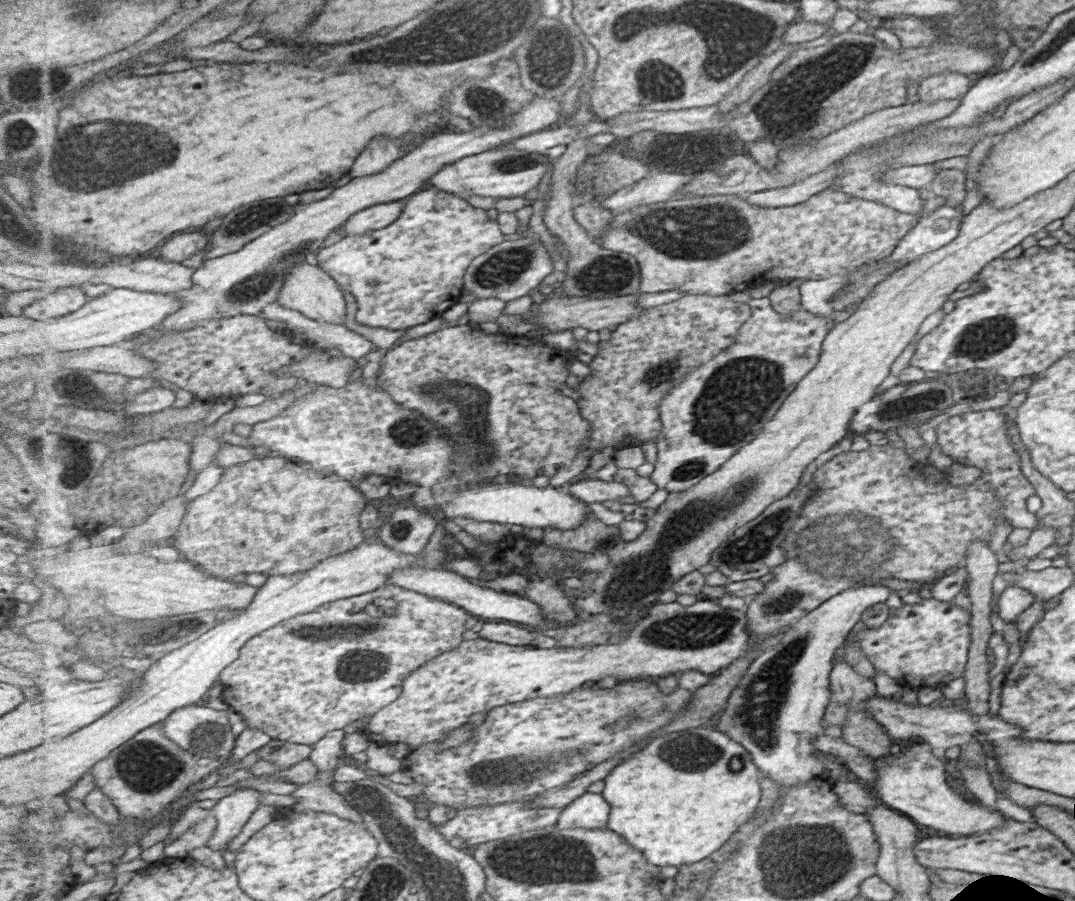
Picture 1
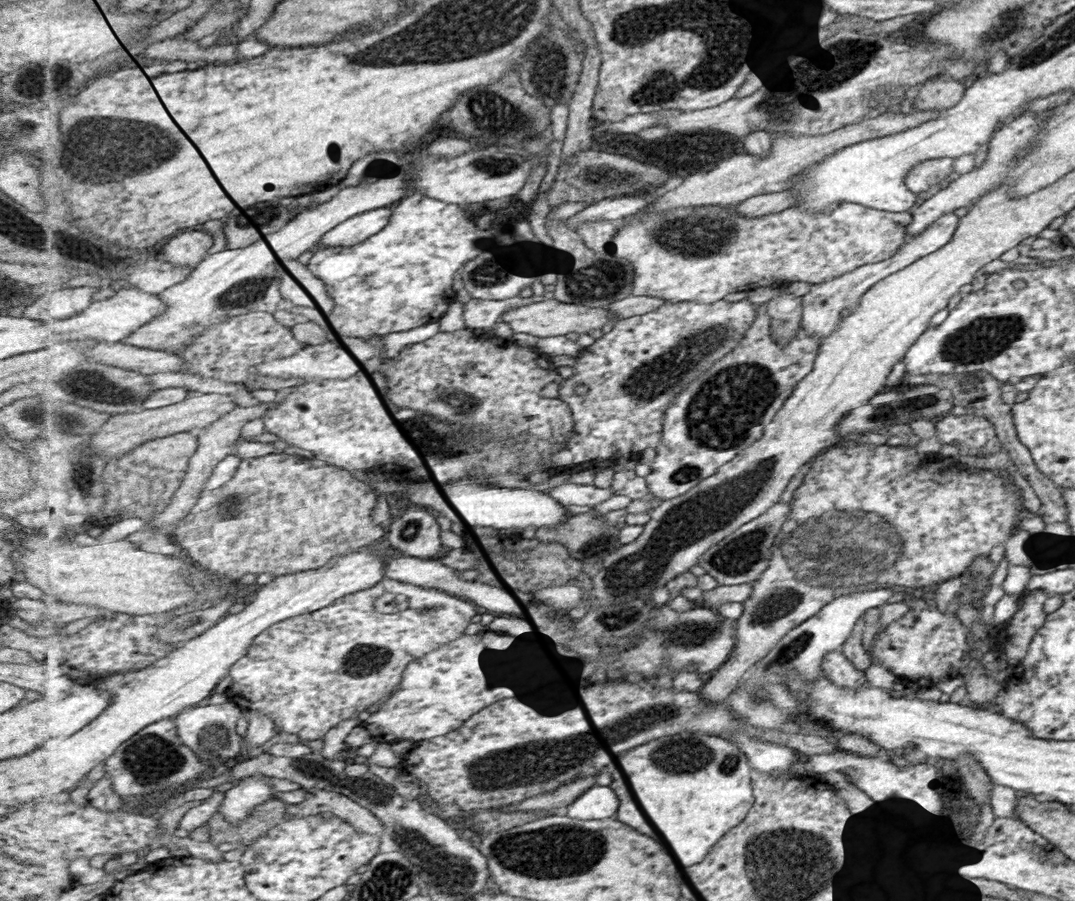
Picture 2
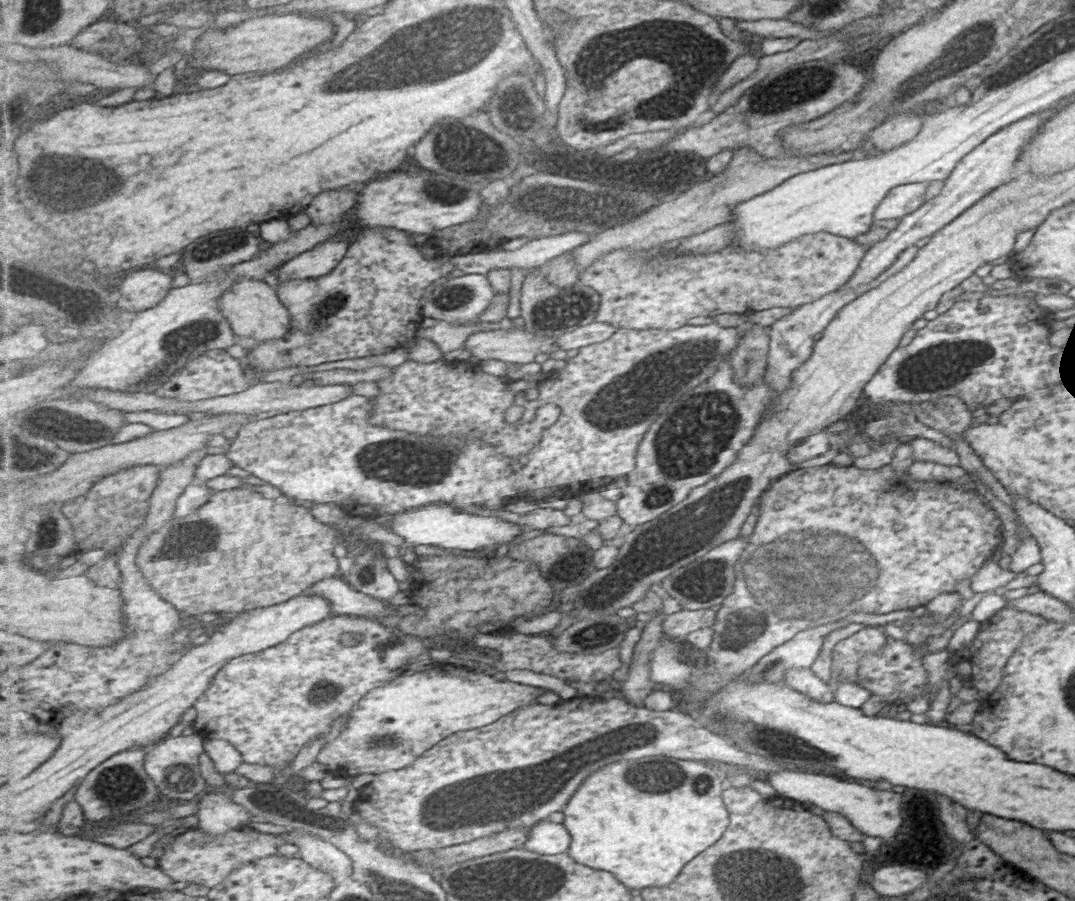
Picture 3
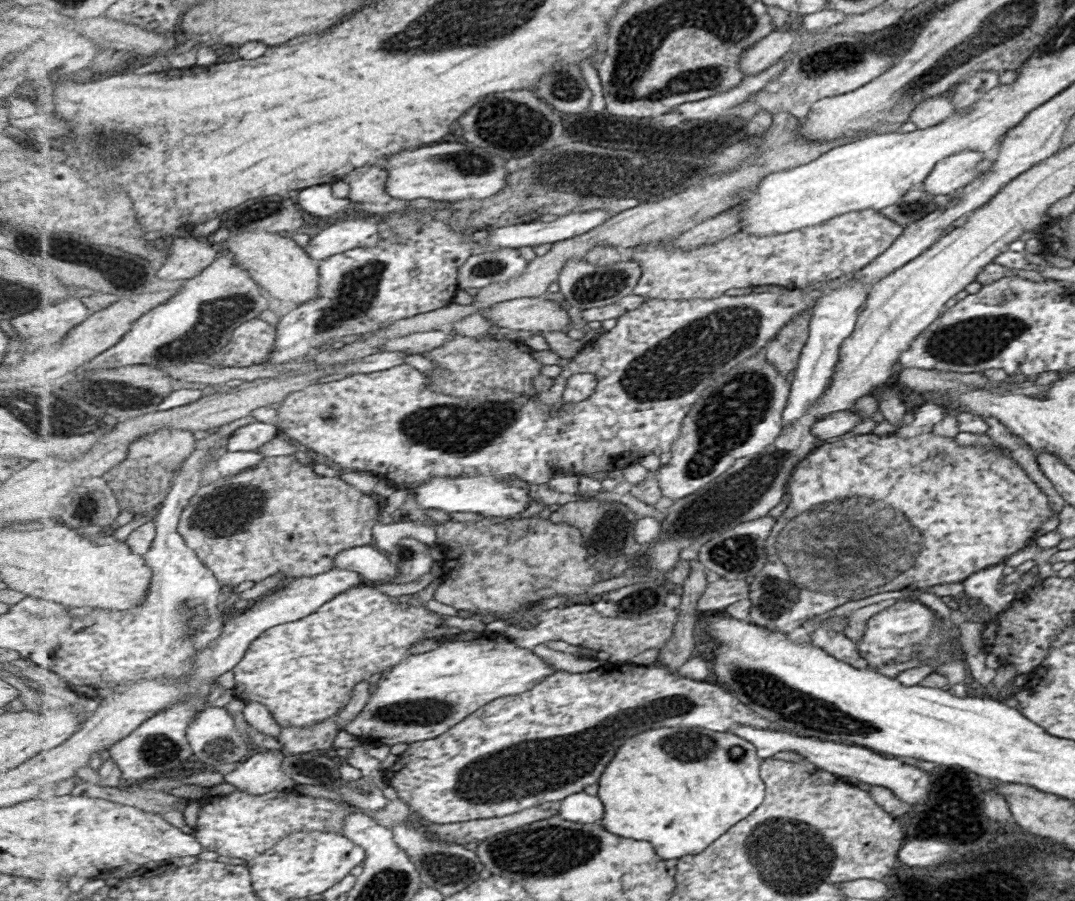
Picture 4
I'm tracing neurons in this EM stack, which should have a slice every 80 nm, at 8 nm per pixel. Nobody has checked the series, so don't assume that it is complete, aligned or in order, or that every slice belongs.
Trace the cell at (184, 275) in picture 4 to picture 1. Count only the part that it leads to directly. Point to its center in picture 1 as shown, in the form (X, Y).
(182, 247)

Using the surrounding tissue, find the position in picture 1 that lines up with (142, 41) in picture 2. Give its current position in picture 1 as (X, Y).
(146, 38)

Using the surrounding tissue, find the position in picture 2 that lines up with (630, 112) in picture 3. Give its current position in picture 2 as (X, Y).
(668, 85)

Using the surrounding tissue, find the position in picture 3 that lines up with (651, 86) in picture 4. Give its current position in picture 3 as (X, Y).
(611, 115)

